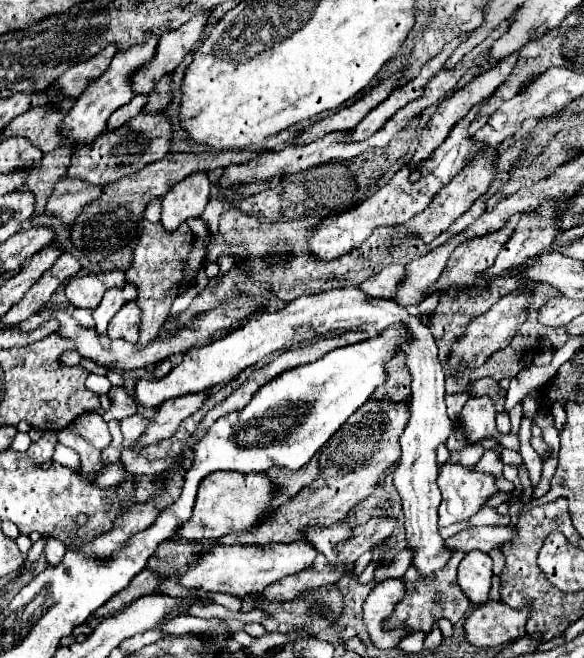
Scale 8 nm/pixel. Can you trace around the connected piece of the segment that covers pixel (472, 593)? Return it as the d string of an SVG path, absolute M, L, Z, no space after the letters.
M468 552L458 566L458 584L474 604L488 600L492 578L492 558L484 552Z

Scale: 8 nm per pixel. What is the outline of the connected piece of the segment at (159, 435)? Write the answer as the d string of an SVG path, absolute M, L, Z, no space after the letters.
M206 392L202 394L188 394L188 396L180 396L180 398L170 398L166 402L162 402L154 414L154 418L150 418L150 424L146 426L144 434L136 440L134 450L140 450L144 446L156 444L164 438L170 438L182 420L186 420L190 414L194 414L204 400Z

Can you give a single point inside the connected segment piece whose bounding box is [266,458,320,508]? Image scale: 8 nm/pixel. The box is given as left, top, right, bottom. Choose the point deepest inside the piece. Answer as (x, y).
(287, 483)

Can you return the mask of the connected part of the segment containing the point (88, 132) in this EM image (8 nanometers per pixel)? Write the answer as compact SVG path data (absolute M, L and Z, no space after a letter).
M150 30L150 32L144 34L144 42L132 44L132 46L116 52L116 56L114 56L112 64L108 66L108 70L100 78L92 80L92 84L84 90L84 94L78 98L78 102L74 104L74 108L64 118L64 122L62 122L62 134L68 138L68 142L84 146L90 140L94 140L96 136L100 136L100 132L106 130L106 122L108 122L110 114L116 108L128 104L128 100L132 100L132 96L134 96L132 76L134 76L134 72L138 72L140 68L148 66L154 60L156 48L158 48L158 40L160 40L160 36L156 36L156 32Z

